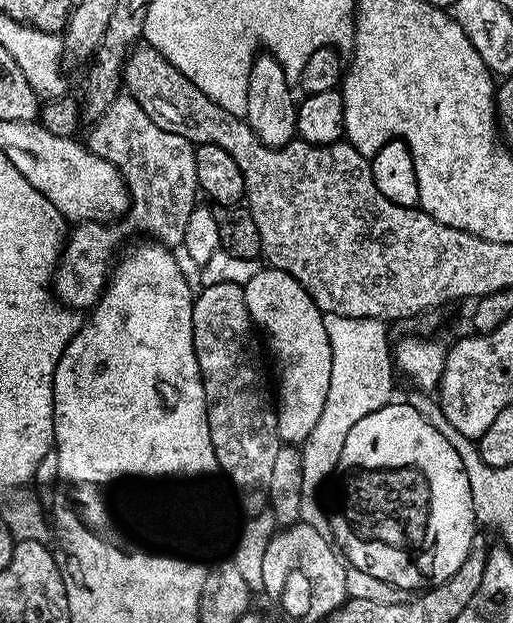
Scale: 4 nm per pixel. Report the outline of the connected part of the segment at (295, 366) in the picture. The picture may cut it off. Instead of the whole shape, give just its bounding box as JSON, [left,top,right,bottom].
[244,268,331,444]

